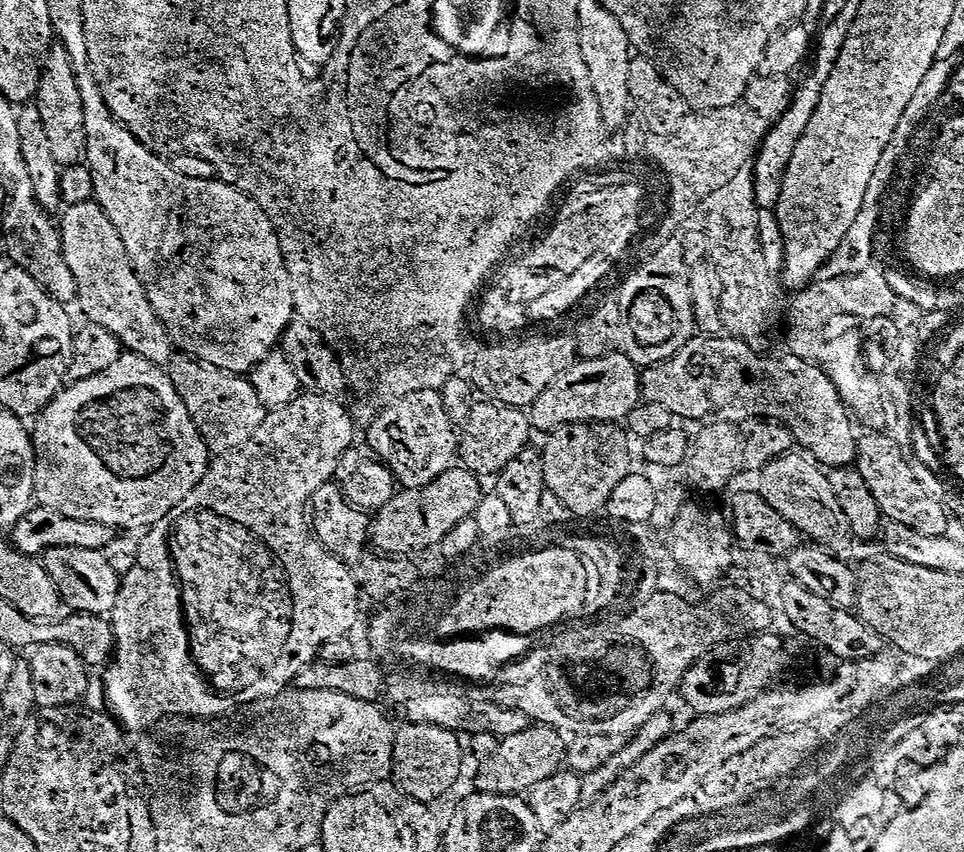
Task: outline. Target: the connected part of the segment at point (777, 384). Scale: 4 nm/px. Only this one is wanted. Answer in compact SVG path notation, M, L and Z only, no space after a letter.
M698 334L666 362L643 369L640 378L643 399L649 404L666 406L674 418L680 419L681 416L684 420L700 420L716 412L722 412L721 417L726 420L735 420L740 415L744 418L777 419L791 428L795 441L800 446L807 446L809 455L818 464L826 468L851 467L856 460L858 436L854 434L854 422L847 405L828 373L813 361L800 359L789 352L774 358L758 354L751 346L747 339L733 338L727 334Z

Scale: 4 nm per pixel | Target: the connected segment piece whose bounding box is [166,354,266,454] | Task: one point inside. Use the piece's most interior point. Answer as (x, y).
(222, 405)

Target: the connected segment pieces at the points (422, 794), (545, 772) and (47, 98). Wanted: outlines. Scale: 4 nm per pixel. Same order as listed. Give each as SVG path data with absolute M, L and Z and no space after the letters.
M407 722L401 725L396 728L392 776L407 796L429 806L435 805L435 800L442 799L460 776L460 763L464 754L466 756L465 749L460 749L461 737L436 725Z
M533 726L510 738L500 740L494 754L481 759L476 772L475 791L499 796L527 794L538 782L550 778L550 774L561 771L565 763L566 740L554 728Z
M53 43L48 61L42 74L42 82L36 91L35 106L38 114L42 114L42 123L46 126L47 142L54 154L54 162L61 166L81 163L85 155L86 118L82 114L82 94L78 92L78 78L74 74L74 66L70 62L70 54L66 54L64 45Z

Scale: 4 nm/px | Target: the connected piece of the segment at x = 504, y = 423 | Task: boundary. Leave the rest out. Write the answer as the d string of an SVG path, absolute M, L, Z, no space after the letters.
M495 402L472 404L469 417L464 420L458 432L458 460L469 472L481 478L491 477L502 471L506 462L513 460L529 447L528 439L534 436L529 413L523 408L506 406Z

